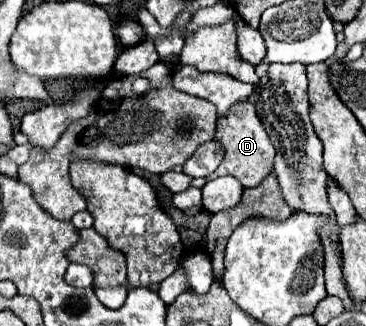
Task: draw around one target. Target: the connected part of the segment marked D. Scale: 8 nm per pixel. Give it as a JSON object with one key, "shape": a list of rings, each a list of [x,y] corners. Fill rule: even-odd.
{"shape":[[[243,102],[243,104],[233,106],[229,110],[229,114],[225,116],[225,120],[221,118],[217,122],[215,138],[225,148],[225,158],[223,158],[221,166],[211,174],[211,178],[219,178],[219,176],[229,174],[229,176],[235,176],[245,188],[253,188],[253,186],[261,184],[265,180],[265,176],[269,176],[273,172],[275,148],[273,148],[271,140],[269,140],[265,128],[261,126],[251,102]]]}

